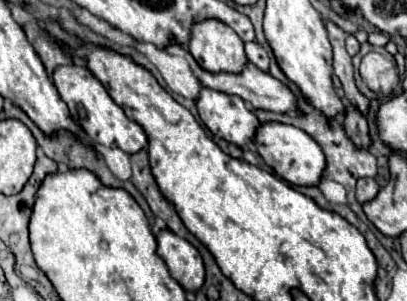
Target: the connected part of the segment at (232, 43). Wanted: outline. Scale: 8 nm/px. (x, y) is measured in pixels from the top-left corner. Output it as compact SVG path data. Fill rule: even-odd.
M208 19L192 27L188 51L210 73L242 73L248 59L244 43L228 25Z

